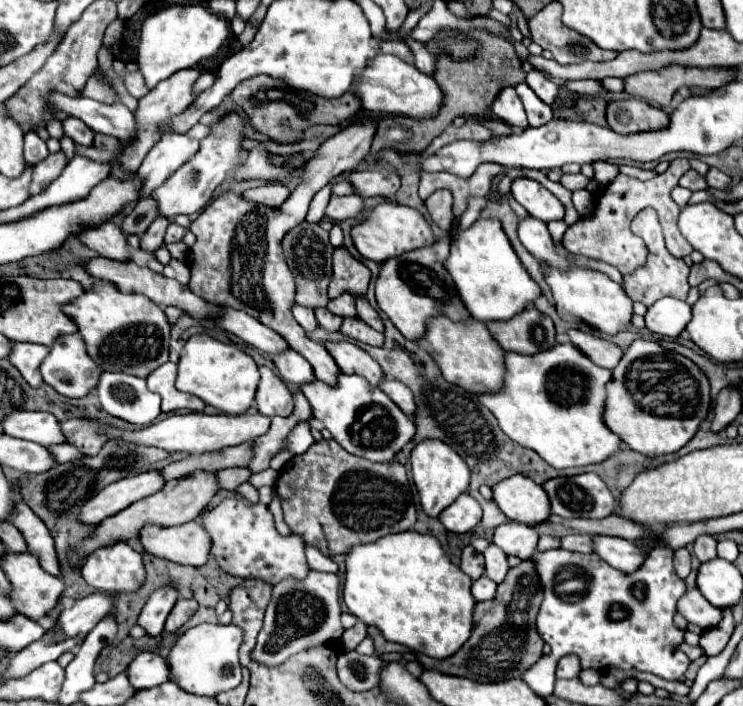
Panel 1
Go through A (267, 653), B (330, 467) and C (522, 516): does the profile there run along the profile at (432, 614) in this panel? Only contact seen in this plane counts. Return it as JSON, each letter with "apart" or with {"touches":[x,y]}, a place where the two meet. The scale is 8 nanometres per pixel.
{"A":{"touches":[340,597]},"B":{"touches":[379,539]},"C":"apart"}

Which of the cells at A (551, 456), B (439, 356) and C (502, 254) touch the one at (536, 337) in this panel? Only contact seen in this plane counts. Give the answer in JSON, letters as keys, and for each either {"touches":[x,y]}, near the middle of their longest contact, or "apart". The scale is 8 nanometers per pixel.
{"A":{"touches":[533,353]},"B":{"touches":[493,337]},"C":{"touches":[510,317]}}

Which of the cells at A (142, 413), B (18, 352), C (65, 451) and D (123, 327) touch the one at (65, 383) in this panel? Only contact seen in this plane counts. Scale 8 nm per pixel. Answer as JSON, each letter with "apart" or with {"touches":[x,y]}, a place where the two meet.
{"A":{"touches":[98,380]},"B":{"touches":[40,366]},"C":"apart","D":{"touches":[88,353]}}

